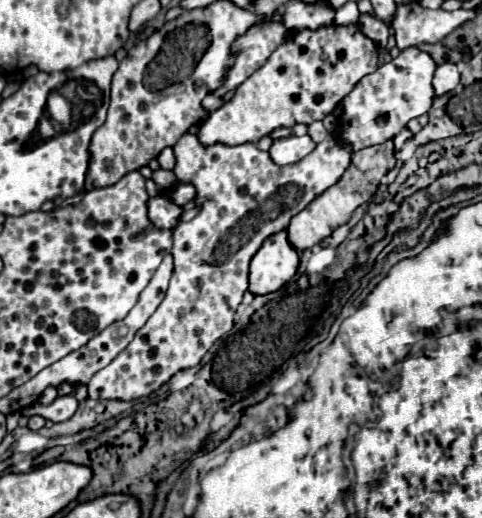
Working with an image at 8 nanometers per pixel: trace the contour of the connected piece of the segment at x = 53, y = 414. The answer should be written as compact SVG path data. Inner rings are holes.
M58 396L50 406L42 406L36 402L30 408L24 408L20 414L24 414L24 416L40 414L42 418L52 420L52 422L64 422L74 416L76 408L78 408L78 400L74 396Z

